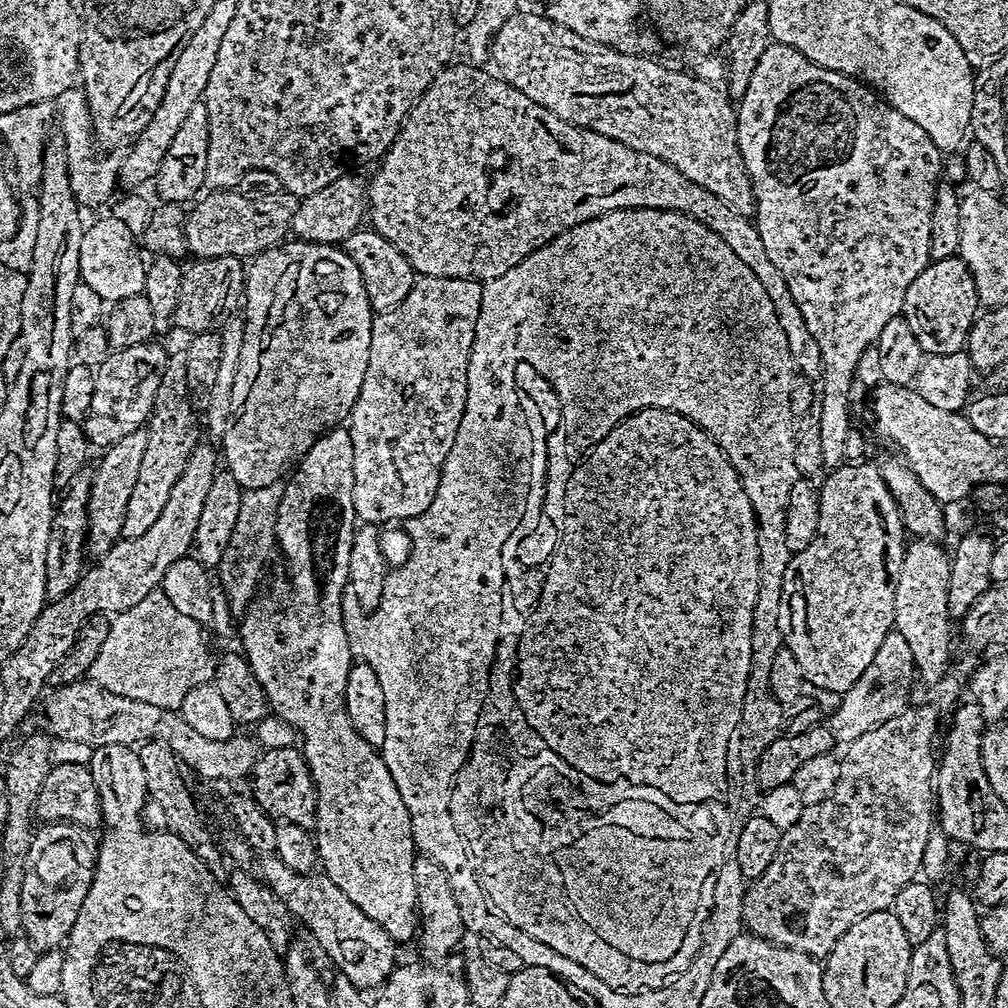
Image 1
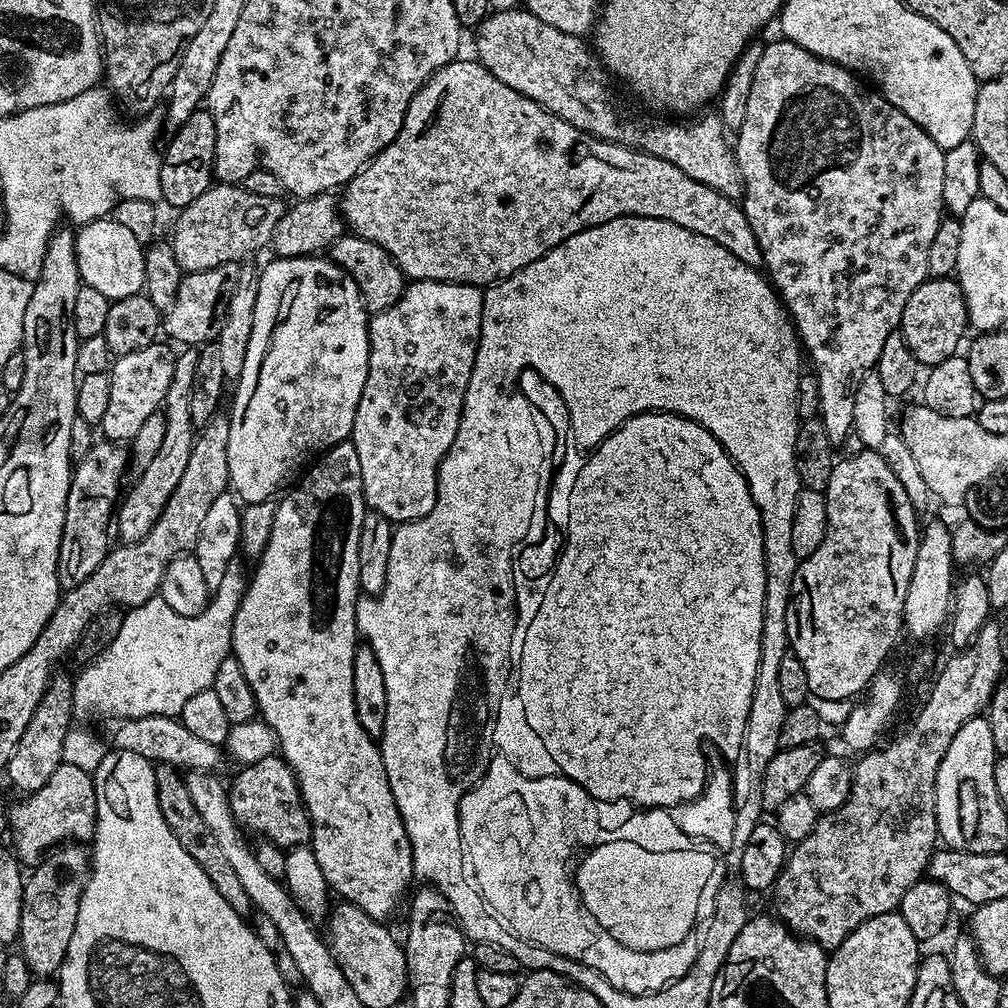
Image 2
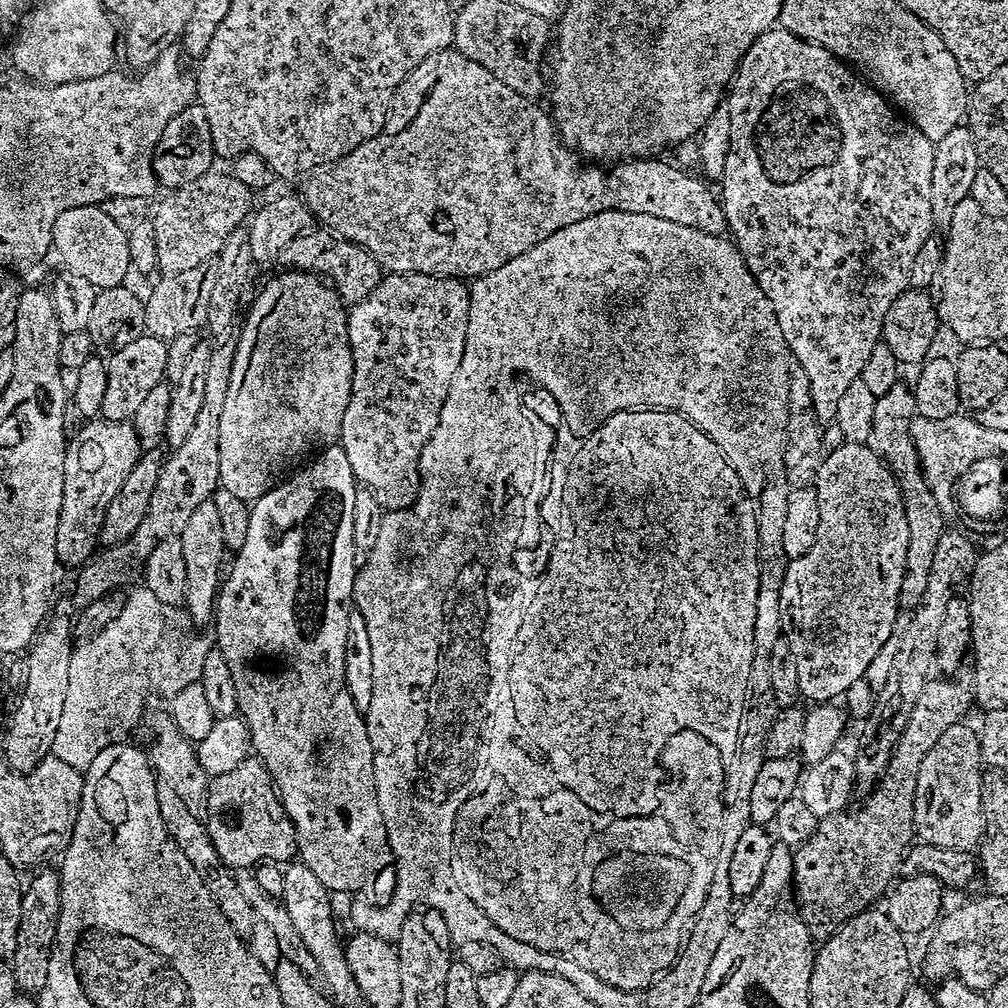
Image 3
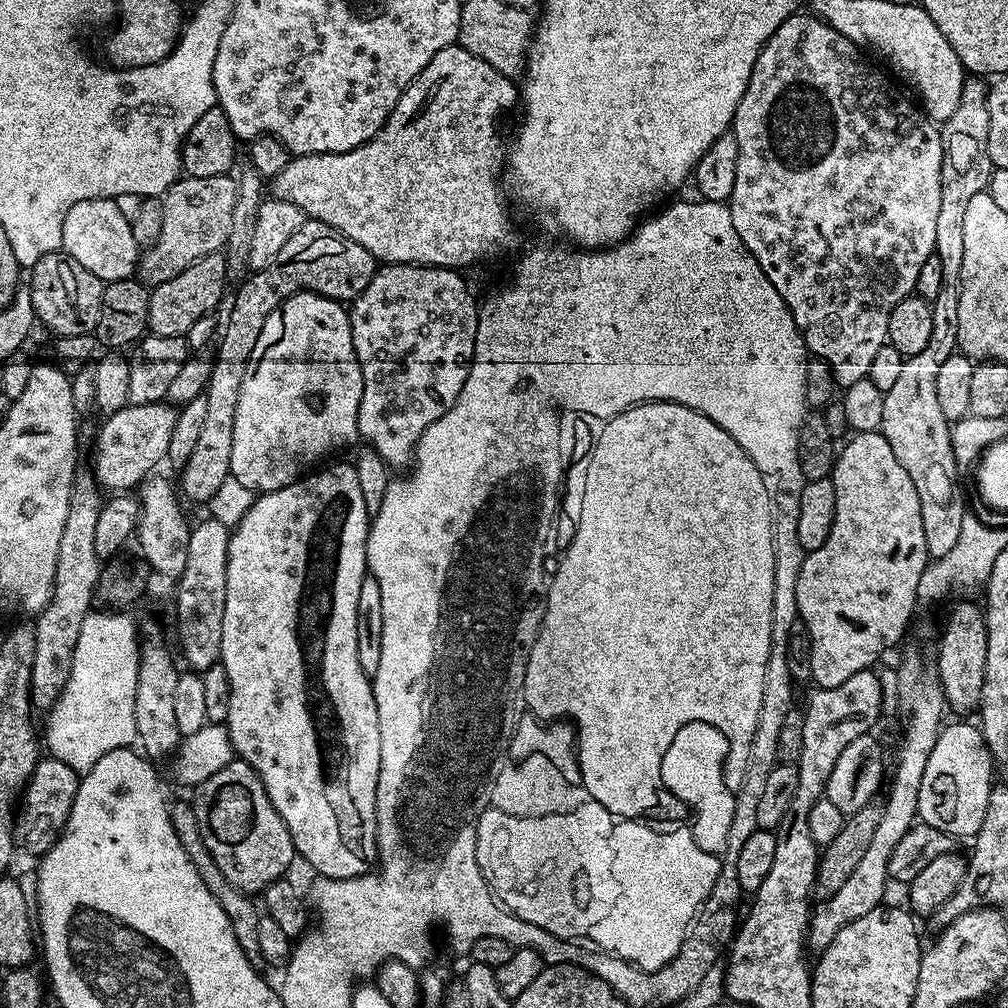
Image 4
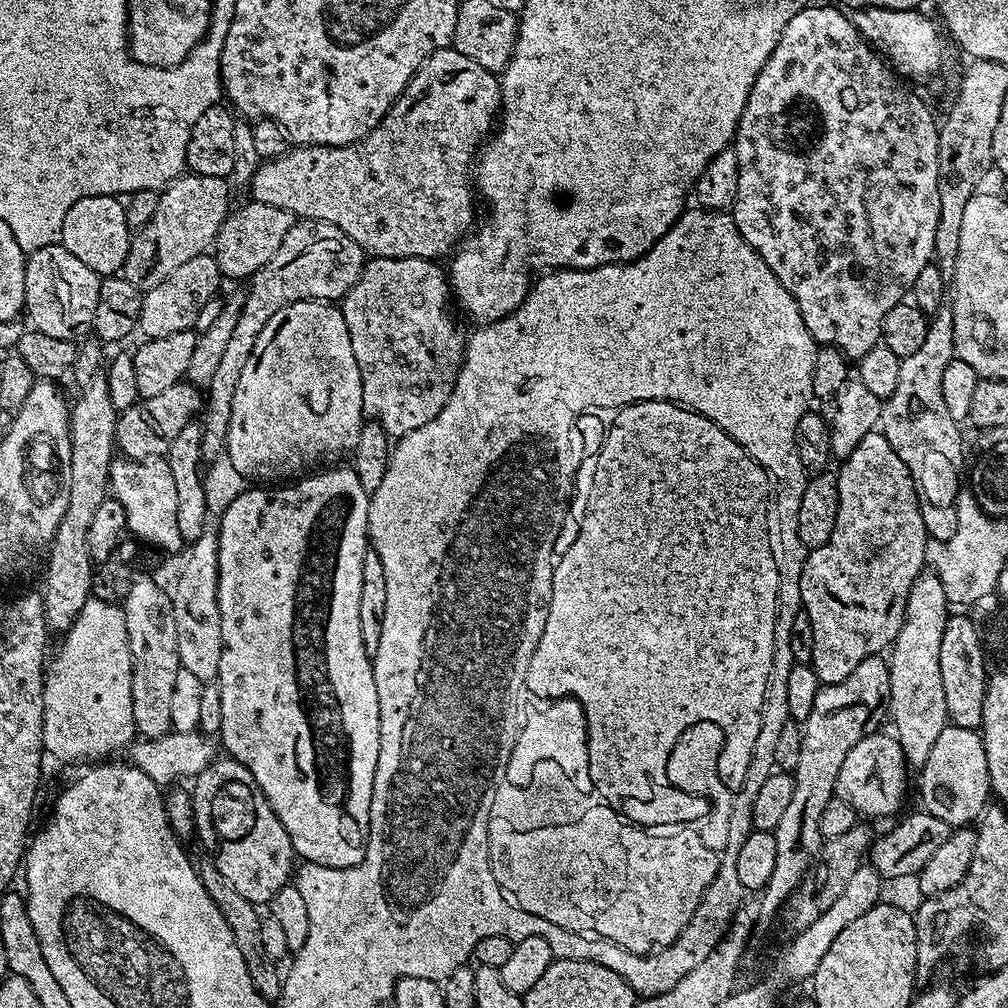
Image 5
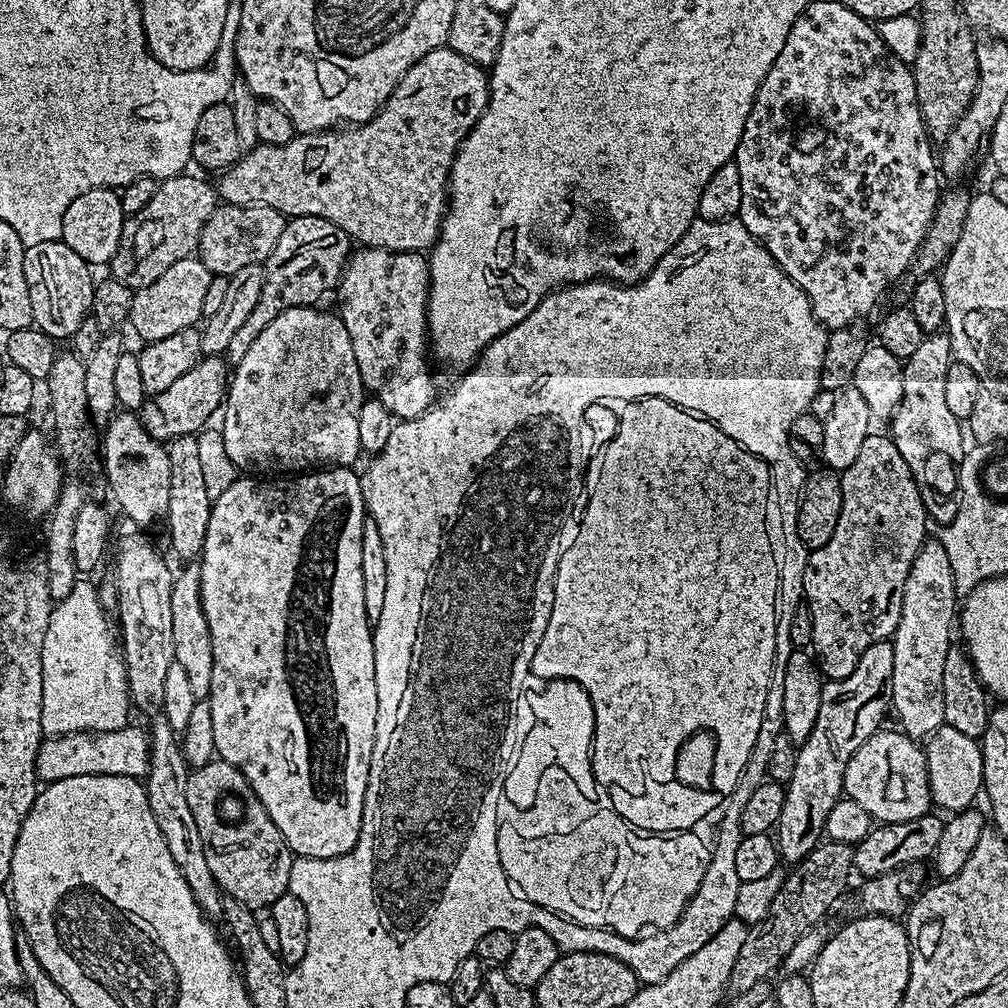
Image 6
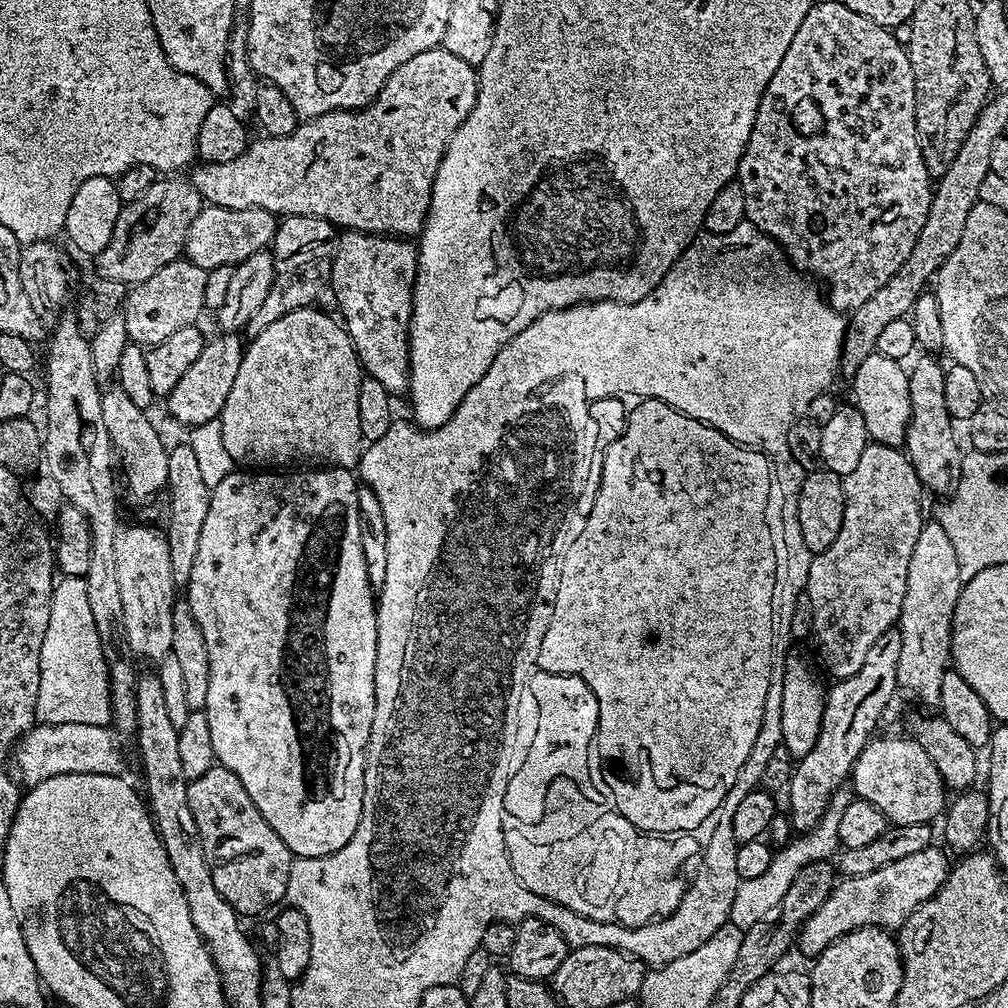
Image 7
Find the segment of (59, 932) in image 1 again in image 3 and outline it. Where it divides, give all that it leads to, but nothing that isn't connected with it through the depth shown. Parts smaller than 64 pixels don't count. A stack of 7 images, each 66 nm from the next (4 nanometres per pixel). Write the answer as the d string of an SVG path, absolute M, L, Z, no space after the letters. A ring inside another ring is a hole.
M37 871L32 881L27 881L22 898L22 928L18 934L16 952L10 957L10 963L16 978L16 987L24 994L44 992L50 978L50 937L55 933L60 920L60 873Z

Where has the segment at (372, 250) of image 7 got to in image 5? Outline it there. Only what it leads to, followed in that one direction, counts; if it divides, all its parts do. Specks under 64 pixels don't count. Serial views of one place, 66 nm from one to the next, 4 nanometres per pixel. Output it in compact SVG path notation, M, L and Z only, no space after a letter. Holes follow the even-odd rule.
M385 256L371 257L365 263L362 274L358 282L354 282L352 289L345 294L342 301L342 311L346 318L346 330L350 330L350 346L354 346L354 362L358 362L358 370L362 378L362 406L364 407L365 417L369 420L377 420L386 430L389 438L399 438L418 430L418 426L426 426L439 412L444 409L450 394L456 385L456 379L460 373L460 366L464 363L464 350L466 347L466 332L463 332L458 325L452 321L452 312L448 309L450 304L450 280L440 269L441 265L434 260L426 258L386 258Z

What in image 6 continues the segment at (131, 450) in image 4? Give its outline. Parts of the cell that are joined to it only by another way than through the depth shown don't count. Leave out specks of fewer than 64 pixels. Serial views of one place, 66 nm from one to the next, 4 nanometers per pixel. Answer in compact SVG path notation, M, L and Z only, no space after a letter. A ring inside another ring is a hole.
M205 355L182 378L177 378L162 394L154 397L156 412L160 415L160 420L164 423L164 428L168 431L169 437L173 436L196 436L209 423L212 415L221 411L226 399L228 385L230 383L230 365L223 355Z

